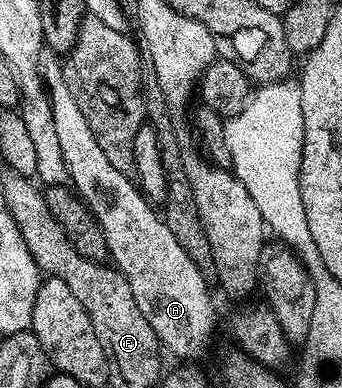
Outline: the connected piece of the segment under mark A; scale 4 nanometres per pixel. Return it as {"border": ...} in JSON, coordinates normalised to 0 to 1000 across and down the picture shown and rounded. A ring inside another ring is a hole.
{"border":[[[132,160],[123,173],[123,211],[140,237],[140,255],[152,263],[152,299],[158,302],[158,332],[170,343],[170,374],[181,384],[181,405],[187,425],[199,436],[199,461],[225,503],[246,515],[246,523],[269,541],[269,557],[287,570],[287,580],[310,616],[316,634],[316,655],[325,675],[342,698],[351,698],[368,714],[368,724],[380,735],[380,755],[392,755],[392,776],[404,784],[404,796],[415,796],[415,817],[427,817],[427,827],[439,827],[439,848],[450,848],[450,858],[468,874],[471,887],[482,897],[491,894],[515,915],[573,915],[608,884],[608,871],[620,863],[620,851],[632,843],[632,791],[620,784],[620,760],[608,753],[608,729],[599,701],[579,693],[579,683],[567,683],[567,673],[556,673],[556,662],[544,652],[544,642],[532,642],[532,631],[520,631],[520,619],[509,613],[509,601],[497,601],[497,590],[480,577],[471,546],[456,544],[442,521],[424,513],[406,479],[365,443],[333,436],[333,425],[322,425],[322,412],[310,407],[310,394],[298,394],[287,363],[275,363],[275,343],[263,343],[263,322],[251,322],[251,302],[240,302],[240,281],[228,281],[228,271],[216,260],[216,250],[205,250],[205,229],[187,206],[187,186],[178,165]]]}

